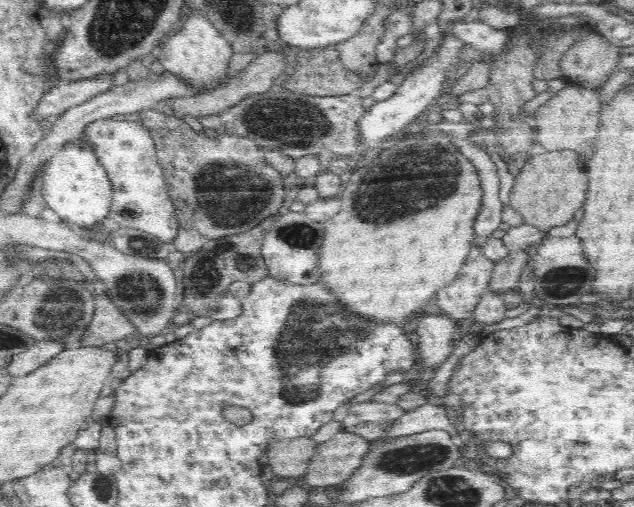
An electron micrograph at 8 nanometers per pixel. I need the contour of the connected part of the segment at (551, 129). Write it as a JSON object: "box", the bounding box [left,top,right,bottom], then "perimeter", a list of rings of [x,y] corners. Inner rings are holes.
{"box":[530,83,602,160],"perimeter":[[[571,83],[560,89],[530,116],[535,127],[534,140],[545,148],[570,148],[578,153],[580,160],[588,160],[586,156],[594,152],[594,144],[600,130],[602,102],[598,95],[597,91]]]}

